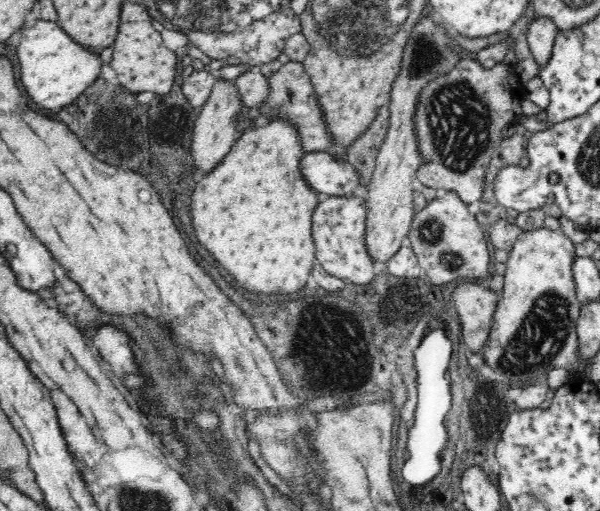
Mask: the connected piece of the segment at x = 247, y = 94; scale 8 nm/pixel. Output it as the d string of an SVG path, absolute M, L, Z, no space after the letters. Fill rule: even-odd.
M258 69L245 71L233 83L237 85L239 97L248 112L261 102L265 102L269 96L269 77Z

